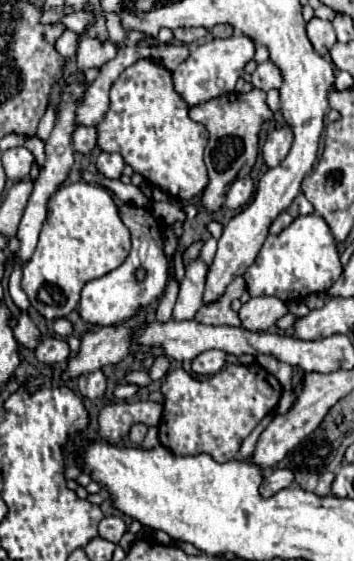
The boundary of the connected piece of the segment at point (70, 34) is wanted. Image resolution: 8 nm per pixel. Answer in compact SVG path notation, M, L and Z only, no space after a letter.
M64 31L64 35L56 41L56 49L60 51L60 55L64 55L66 59L76 57L78 51L78 43L80 43L80 35L74 31Z

